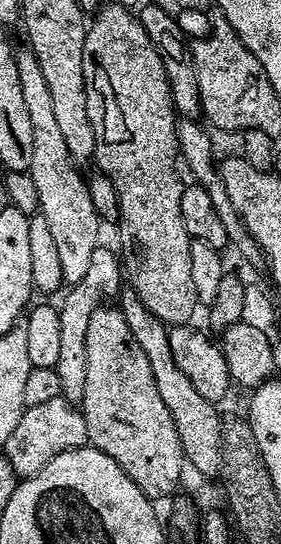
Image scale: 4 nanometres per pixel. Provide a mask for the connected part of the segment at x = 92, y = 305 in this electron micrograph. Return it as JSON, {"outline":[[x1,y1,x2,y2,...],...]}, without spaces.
{"outline":[[100,244,92,252,92,261,88,264,88,272,84,275,84,280,69,287,65,292,66,299,62,306,57,307,60,316,60,356,54,365,54,371,60,376,62,385,62,397,69,402,81,403,84,396,84,380,88,376,88,320,92,320,92,312,96,312,99,306,119,293,124,286,124,266,119,255,114,254]]}

